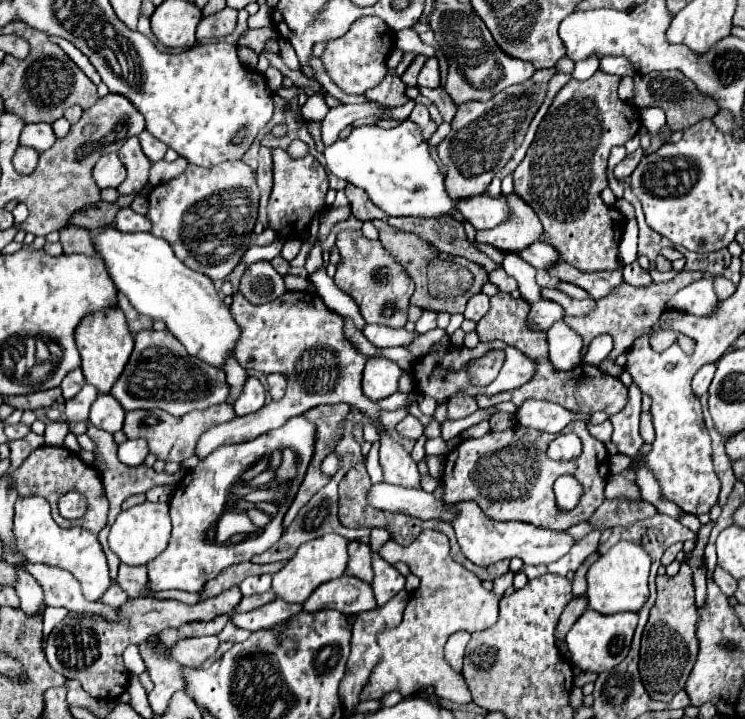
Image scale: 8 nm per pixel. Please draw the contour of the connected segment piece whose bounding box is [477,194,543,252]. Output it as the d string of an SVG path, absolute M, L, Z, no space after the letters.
M507 196L513 218L493 230L479 230L477 242L491 244L503 252L519 252L533 242L539 242L543 228L537 214L517 196Z

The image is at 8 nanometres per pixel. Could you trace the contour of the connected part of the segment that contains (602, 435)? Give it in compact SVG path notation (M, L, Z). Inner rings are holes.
M579 416L585 424L587 424L587 428L589 428L589 432L597 438L597 440L605 443L611 440L613 426L609 420L605 420L603 424L591 424L591 416Z

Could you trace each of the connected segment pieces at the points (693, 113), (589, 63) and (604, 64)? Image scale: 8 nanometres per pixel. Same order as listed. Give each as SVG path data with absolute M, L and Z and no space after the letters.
M665 70L665 72L651 72L635 76L635 106L657 106L667 116L667 126L673 132L685 130L705 118L713 118L719 112L717 102L711 96L705 96L697 90L693 82L689 82L679 70Z
M591 56L589 60L583 60L583 62L577 62L575 64L575 70L573 70L573 78L577 80L587 80L591 78L599 68L599 58L597 56Z
M605 56L601 60L601 70L607 72L607 74L629 76L629 78L633 78L637 74L637 70L633 68L633 64L625 56Z

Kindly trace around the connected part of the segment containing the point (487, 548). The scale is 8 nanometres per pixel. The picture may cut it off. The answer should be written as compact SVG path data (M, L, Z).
M461 502L457 508L457 520L453 522L457 542L465 546L465 556L477 566L489 566L505 558L521 558L525 564L551 564L565 556L575 540L567 532L553 532L547 528L537 528L525 522L497 522L487 518L475 502Z

